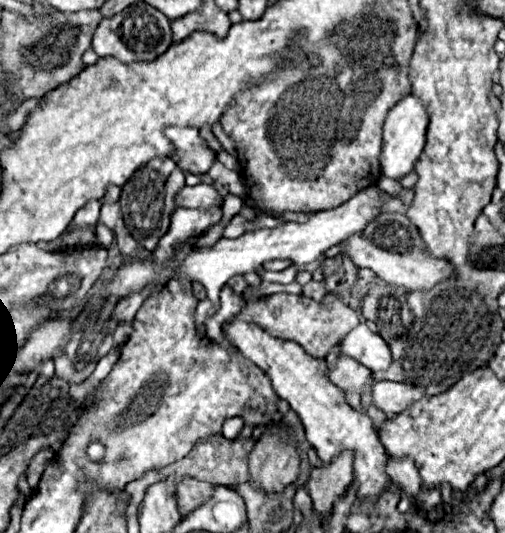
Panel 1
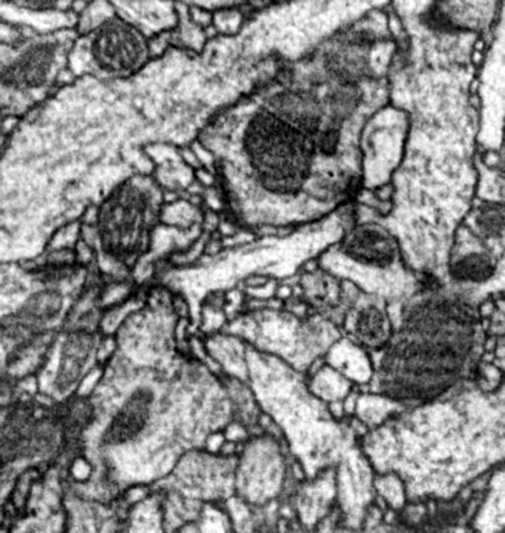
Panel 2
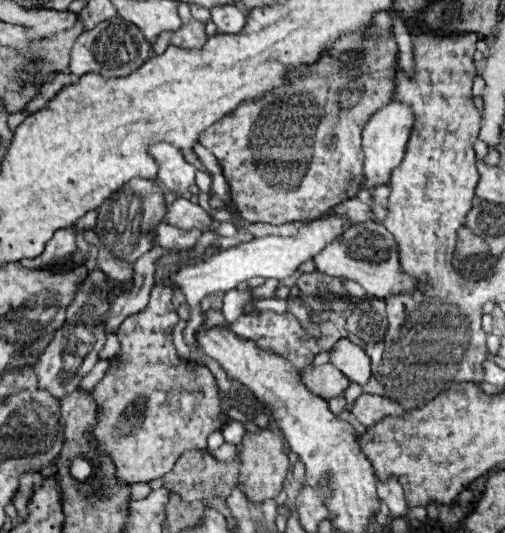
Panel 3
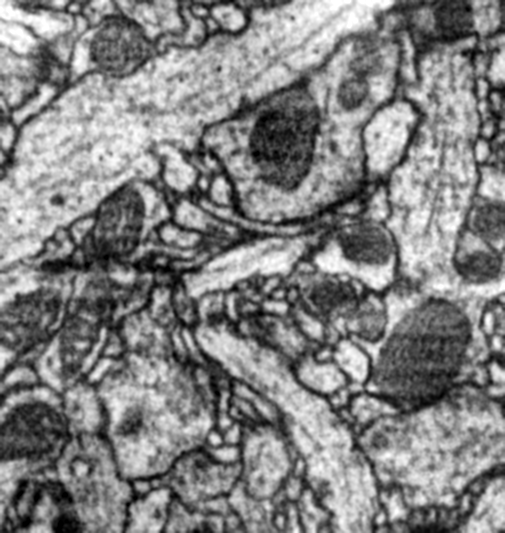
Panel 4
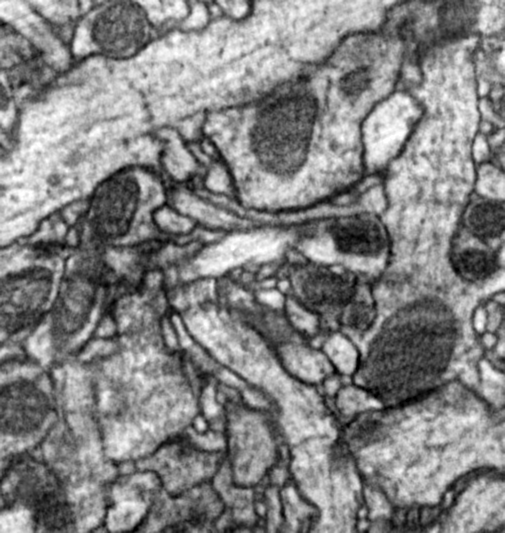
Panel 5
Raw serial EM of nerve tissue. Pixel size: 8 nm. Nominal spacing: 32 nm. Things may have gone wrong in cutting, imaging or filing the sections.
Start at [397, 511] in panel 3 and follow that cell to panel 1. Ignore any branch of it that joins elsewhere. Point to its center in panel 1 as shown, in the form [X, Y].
[403, 470]

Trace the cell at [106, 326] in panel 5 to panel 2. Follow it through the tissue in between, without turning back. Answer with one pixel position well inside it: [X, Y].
[108, 348]

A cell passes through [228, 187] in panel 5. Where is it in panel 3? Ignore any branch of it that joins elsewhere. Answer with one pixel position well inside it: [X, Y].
[220, 188]

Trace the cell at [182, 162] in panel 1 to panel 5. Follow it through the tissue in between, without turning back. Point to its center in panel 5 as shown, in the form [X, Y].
[180, 163]

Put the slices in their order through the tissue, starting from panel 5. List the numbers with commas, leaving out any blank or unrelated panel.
5, 4, 3, 2, 1

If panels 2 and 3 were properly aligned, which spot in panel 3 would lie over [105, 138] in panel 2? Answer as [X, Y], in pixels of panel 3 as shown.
[105, 138]

